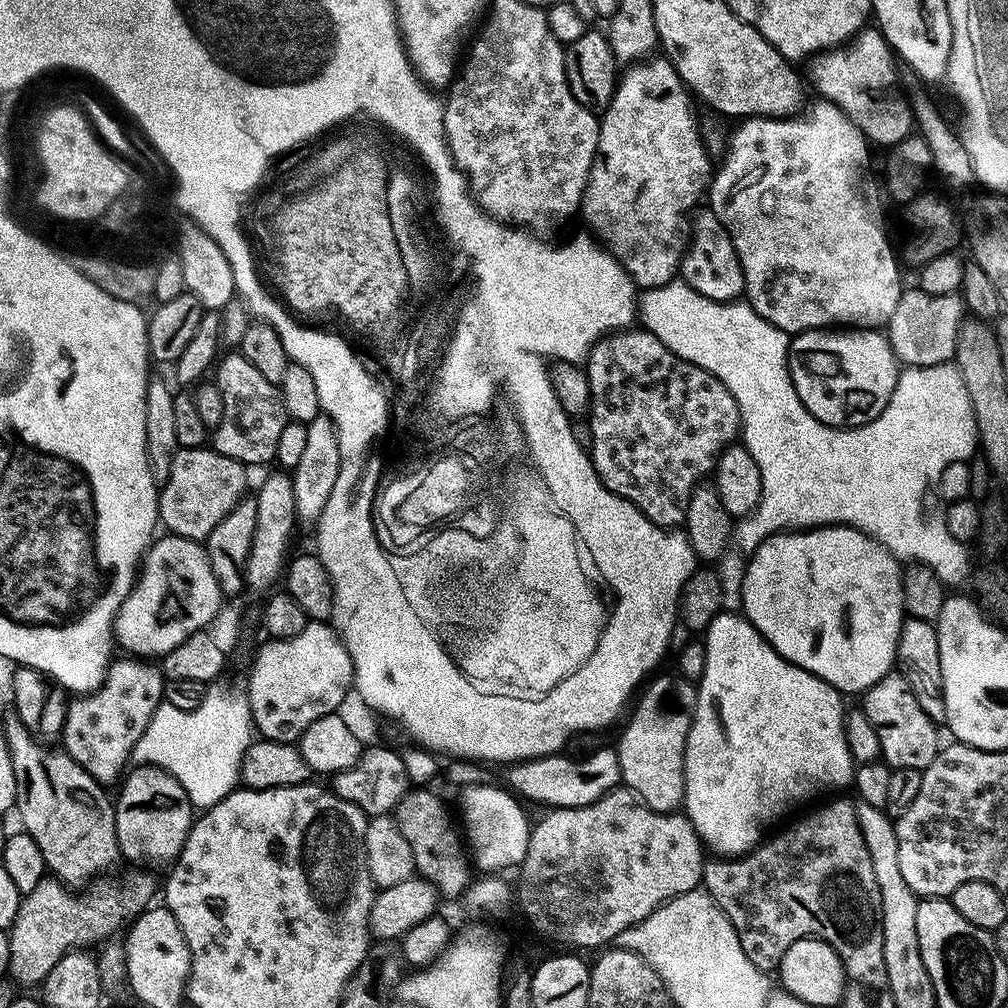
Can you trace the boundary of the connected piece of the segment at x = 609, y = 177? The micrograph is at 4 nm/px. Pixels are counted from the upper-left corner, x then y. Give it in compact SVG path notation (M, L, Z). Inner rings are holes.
M648 58L643 62L637 63L635 66L629 67L628 72L619 77L616 93L612 95L612 100L602 113L600 120L600 133L598 134L598 146L596 147L596 157L592 160L592 169L588 175L588 185L584 187L584 198L582 201L582 217L589 224L591 231L594 233L596 240L600 242L615 258L621 266L628 272L630 279L635 287L640 290L650 288L661 288L663 284L673 283L677 279L680 271L680 260L684 257L684 249L688 246L690 239L690 216L699 200L706 192L706 185L710 180L710 157L703 146L701 140L698 120L692 117L692 104L689 93L686 91L680 75L676 72L676 67L666 58L660 60L652 60L656 58Z

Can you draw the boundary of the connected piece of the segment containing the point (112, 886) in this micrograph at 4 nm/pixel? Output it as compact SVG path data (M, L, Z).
M119 852L113 855L109 864L101 865L82 880L68 880L62 875L41 880L38 886L34 886L32 892L27 893L21 899L16 921L11 926L8 937L10 958L8 959L7 975L17 985L36 984L36 986L40 986L50 974L50 970L54 970L56 963L66 953L88 950L91 949L91 944L101 943L100 945L103 945L105 942L111 941L115 937L112 935L120 927L121 931L125 925L135 920L145 908L153 903L152 895L155 892L157 895L158 884L156 888L156 880L147 870L149 871L147 867L137 866L135 863L125 860L124 855Z

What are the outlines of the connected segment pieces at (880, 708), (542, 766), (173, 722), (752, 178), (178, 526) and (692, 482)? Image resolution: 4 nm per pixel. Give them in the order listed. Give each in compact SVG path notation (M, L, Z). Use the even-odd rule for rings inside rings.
M897 670L887 672L874 686L863 693L862 711L870 718L872 725L878 730L880 739L880 755L883 763L893 768L919 768L921 770L934 762L937 752L942 747L942 739L936 733L937 721L927 716L918 704L910 682Z
M615 747L602 748L584 760L564 755L553 754L509 765L505 771L507 787L523 799L542 802L550 808L581 808L592 805L621 783L619 756Z
M209 687L198 710L177 710L161 702L132 751L132 760L137 765L155 766L169 772L184 787L196 810L214 807L237 787L240 763L254 739L247 699L233 698L231 687L216 687Z
M824 99L824 108L816 108L816 112L812 112L812 116L808 116L808 120L800 120L800 124L749 124L748 128L744 128L744 132L740 132L740 136L736 137L736 148L732 149L732 160L727 160L728 168L723 165L724 172L717 167L715 172L720 176L717 180L714 176L710 182L716 185L716 192L710 188L706 192L706 200L712 204L710 210L722 222L724 229L730 234L730 238L734 242L734 250L738 254L738 262L742 266L742 274L744 275L744 291L746 293L747 303L761 316L766 318L766 322L770 322L778 330L789 334L799 334L801 332L810 332L813 330L824 330L829 326L851 326L856 330L880 330L888 323L888 319L892 317L894 306L898 304L898 298L902 291L900 285L901 265L898 263L897 253L892 253L892 244L888 239L889 233L876 232L876 228L872 228L872 220L868 220L868 216L864 216L864 208L860 208L860 200L856 200L856 188L852 188L852 168L856 168L856 160L860 160L860 156L870 156L870 144L860 144L860 127L848 124L850 117L844 120L846 113L836 104L833 108L828 108L831 100Z
M211 446L203 448L180 448L174 454L174 462L170 466L170 478L158 492L158 520L164 524L169 533L174 536L181 536L187 540L207 541L209 534L234 510L241 500L245 499L244 487L249 487L250 481L245 465L240 464L234 458L226 458L218 454Z
M639 330L640 332L632 331L614 331L609 335L601 336L592 345L592 349L586 357L590 402L586 411L586 419L588 418L588 436L592 439L592 448L590 444L592 465L594 466L594 470L599 474L600 481L615 495L628 499L639 515L651 520L653 524L660 525L661 528L672 530L677 526L683 525L684 515L688 513L694 489L703 481L700 479L707 472L709 475L715 469L716 457L720 455L725 446L733 443L741 435L740 411L730 394L730 390L726 390L726 386L722 386L722 382L718 382L718 378L714 378L714 374L710 374L706 370L702 370L698 366L686 362L678 354L674 354L654 333L647 330Z

